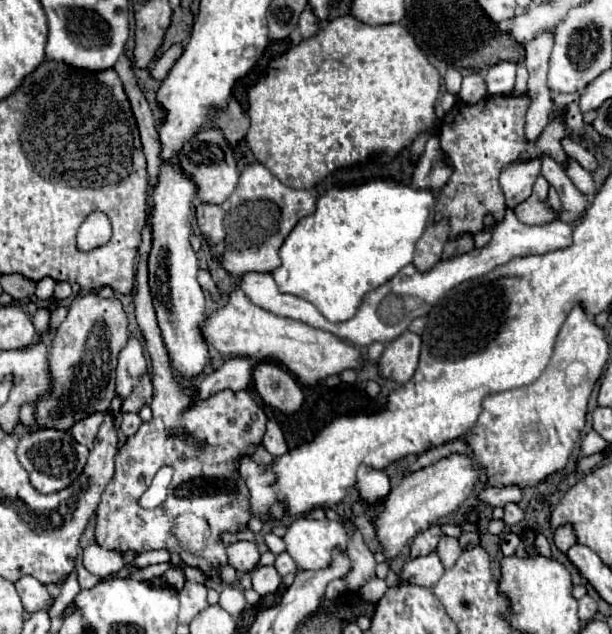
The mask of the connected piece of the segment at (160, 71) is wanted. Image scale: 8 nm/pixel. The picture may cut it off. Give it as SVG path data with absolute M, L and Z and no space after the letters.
M179 42L179 44L173 44L159 60L155 60L155 64L153 64L153 68L151 68L151 76L155 78L155 80L163 80L167 74L169 74L169 70L173 68L173 64L177 62L177 58L183 54L183 42Z

